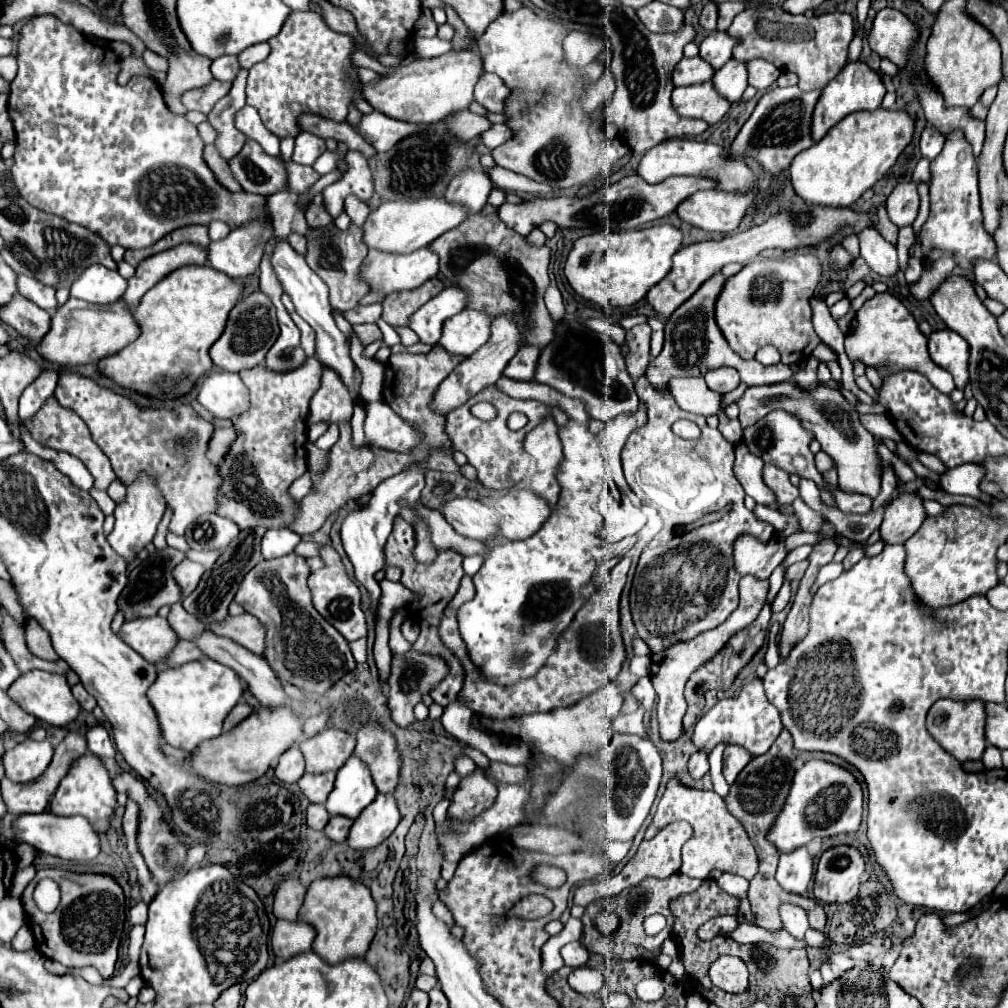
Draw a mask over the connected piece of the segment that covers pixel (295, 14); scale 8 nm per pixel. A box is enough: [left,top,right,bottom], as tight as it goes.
[247,11,359,139]

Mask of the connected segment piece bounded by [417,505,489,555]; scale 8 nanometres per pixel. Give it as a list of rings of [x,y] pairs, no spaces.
[[[417,505],[417,507],[421,507],[421,511],[417,511],[417,515],[421,515],[421,519],[425,519],[425,523],[429,523],[431,543],[437,549],[455,549],[461,555],[485,555],[487,553],[489,547],[485,543],[465,539],[459,533],[455,533],[453,527],[449,527],[445,517],[441,515],[441,511],[429,509],[425,505]]]

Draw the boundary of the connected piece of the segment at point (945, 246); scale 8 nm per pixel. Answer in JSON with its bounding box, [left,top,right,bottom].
[921,131,997,269]

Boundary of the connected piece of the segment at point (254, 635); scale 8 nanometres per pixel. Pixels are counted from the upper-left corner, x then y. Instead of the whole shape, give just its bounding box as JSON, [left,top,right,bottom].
[209,613,265,655]

